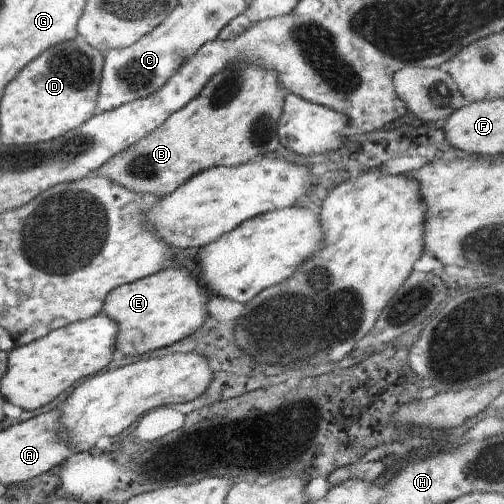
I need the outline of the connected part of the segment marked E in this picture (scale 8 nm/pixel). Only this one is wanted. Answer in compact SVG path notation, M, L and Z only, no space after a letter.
M169 268L110 291L102 312L118 325L115 340L120 352L127 357L142 356L197 331L207 317L205 304L209 297L207 288L200 284L193 270Z

